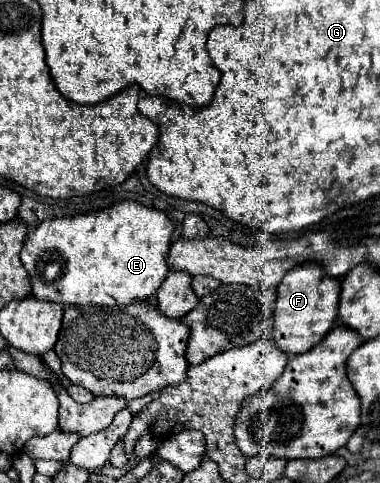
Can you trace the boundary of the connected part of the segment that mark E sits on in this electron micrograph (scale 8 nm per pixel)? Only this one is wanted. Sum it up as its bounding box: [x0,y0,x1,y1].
[20,200,174,306]

